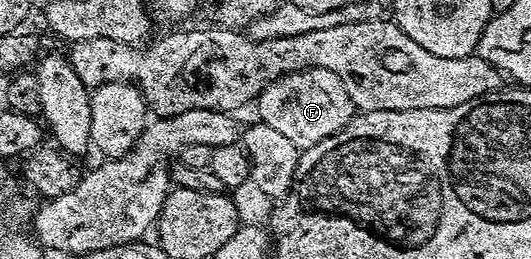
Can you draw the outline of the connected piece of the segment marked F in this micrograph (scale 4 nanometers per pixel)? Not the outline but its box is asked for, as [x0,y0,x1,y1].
[256,67,355,149]

